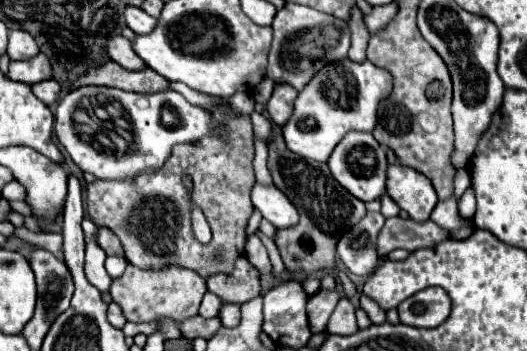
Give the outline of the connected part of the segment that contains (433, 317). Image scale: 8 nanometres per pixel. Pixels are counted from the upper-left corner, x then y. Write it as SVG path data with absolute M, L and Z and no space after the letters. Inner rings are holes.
M430 286L416 292L398 306L400 322L418 328L434 328L442 324L450 314L450 296L438 288Z

